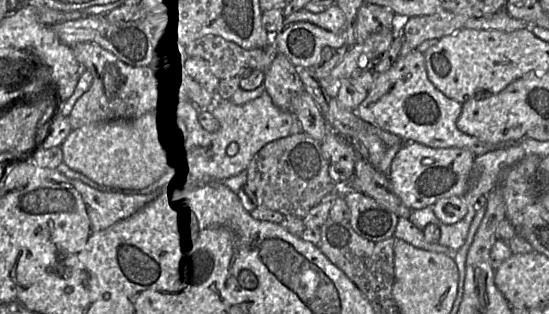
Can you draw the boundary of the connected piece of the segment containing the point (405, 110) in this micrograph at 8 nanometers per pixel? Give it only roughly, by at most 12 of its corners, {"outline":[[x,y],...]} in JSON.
{"outline":[[414,49],[375,74],[355,110],[405,142],[468,149],[488,143],[457,127],[462,103],[429,80]]}

